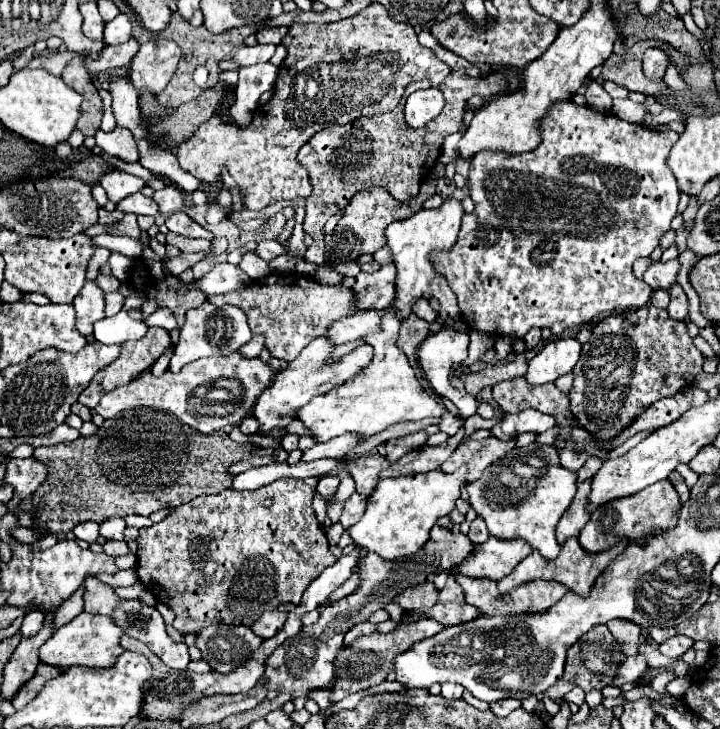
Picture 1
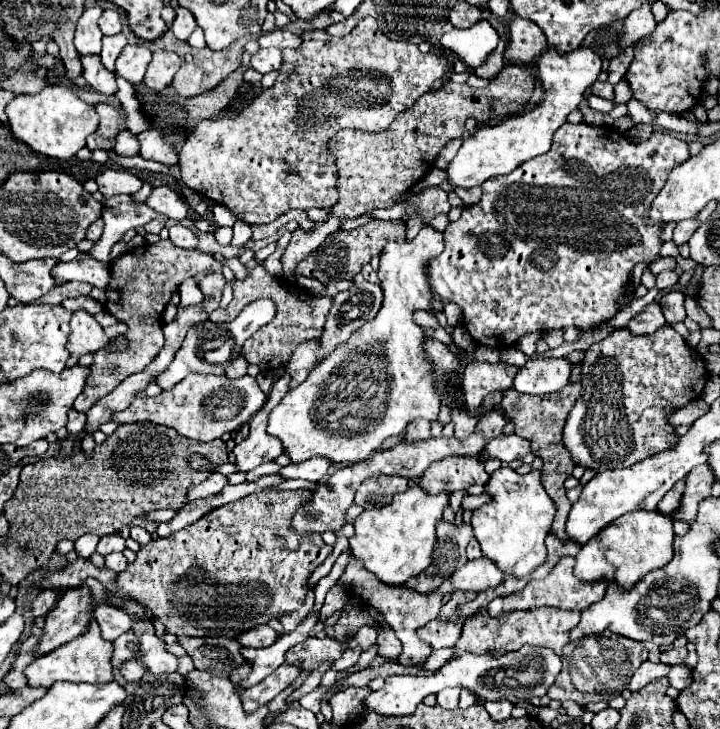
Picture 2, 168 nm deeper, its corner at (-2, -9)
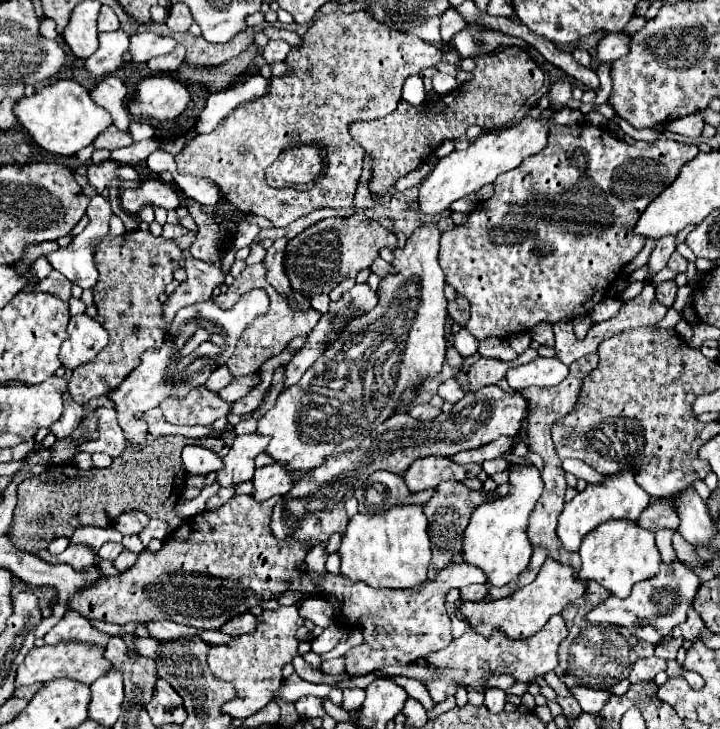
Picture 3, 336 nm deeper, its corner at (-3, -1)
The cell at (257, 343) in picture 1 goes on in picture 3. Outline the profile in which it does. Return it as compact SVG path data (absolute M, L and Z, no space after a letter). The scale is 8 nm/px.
M221 365L221 367L217 367L217 369L209 375L209 379L207 379L207 387L211 387L211 391L221 391L221 389L227 387L231 381L233 381L231 371L227 371L227 367Z

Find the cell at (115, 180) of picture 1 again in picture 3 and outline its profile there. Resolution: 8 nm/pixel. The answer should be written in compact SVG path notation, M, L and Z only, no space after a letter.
M113 159L103 161L99 165L89 165L87 169L87 179L89 183L97 189L97 193L101 193L113 179L131 179L131 181L139 181L137 171L131 165L125 163L117 163Z

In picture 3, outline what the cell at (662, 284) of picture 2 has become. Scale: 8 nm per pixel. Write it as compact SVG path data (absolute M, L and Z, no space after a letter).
M675 251L675 253L671 255L667 267L669 267L671 271L675 271L675 273L683 273L683 271L687 271L687 259L681 257L681 255Z

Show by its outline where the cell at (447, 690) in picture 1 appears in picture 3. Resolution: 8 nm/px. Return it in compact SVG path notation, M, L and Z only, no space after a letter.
M553 615L545 623L545 627L539 633L535 633L531 639L507 639L503 631L495 631L491 639L483 639L483 635L479 635L477 631L471 631L469 627L461 637L453 639L447 649L431 653L427 657L435 673L435 679L427 685L427 691L431 699L439 703L455 695L455 685L471 685L481 689L489 673L513 675L517 681L533 681L537 675L545 675L555 669L557 647L565 635L567 635L567 627L561 615Z

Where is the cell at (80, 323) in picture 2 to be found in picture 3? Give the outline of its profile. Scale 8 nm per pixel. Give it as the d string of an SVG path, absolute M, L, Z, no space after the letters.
M75 315L67 325L69 337L61 345L59 359L67 369L75 369L91 361L105 345L107 331L89 315Z

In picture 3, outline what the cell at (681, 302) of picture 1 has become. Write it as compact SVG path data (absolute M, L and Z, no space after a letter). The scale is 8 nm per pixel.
M665 281L665 283L657 285L655 293L657 293L657 299L659 299L665 307L671 307L671 305L675 303L677 285L675 281Z

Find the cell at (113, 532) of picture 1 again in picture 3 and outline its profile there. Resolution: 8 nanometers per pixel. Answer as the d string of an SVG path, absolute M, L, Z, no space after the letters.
M109 541L109 543L105 543L105 545L99 549L97 557L99 557L99 559L113 561L121 551L123 551L123 545L121 545L121 543L113 543L113 541Z

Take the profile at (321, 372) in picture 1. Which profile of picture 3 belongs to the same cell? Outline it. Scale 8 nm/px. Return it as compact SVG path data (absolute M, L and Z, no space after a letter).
M239 435L235 437L231 451L225 455L225 467L217 473L221 487L251 481L255 473L255 457L267 447L267 435Z

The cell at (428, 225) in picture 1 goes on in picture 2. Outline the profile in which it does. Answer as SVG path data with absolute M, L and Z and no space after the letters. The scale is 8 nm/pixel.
M422 227L420 233L418 233L410 243L402 243L402 245L400 245L400 243L388 243L388 245L384 247L384 251L380 253L380 269L378 269L380 287L382 287L382 293L384 293L382 309L376 313L376 317L374 317L372 321L364 323L358 331L354 331L346 343L340 343L324 361L320 361L320 363L310 371L310 375L306 377L306 381L302 381L296 389L292 389L290 393L286 393L286 397L284 397L284 399L272 409L272 413L270 413L270 419L268 419L268 435L272 435L272 437L276 437L276 439L282 441L284 455L288 455L292 463L302 463L302 461L306 461L306 459L310 459L310 457L316 457L316 455L330 459L330 463L356 463L356 461L368 459L368 455L370 455L374 449L380 449L382 443L384 443L384 439L394 437L394 435L400 435L400 433L408 427L408 423L412 423L414 419L424 417L424 419L430 419L430 421L432 421L432 419L438 417L438 407L440 407L442 395L438 393L438 381L436 381L436 377L434 377L432 359L430 359L430 357L426 355L426 351L424 351L424 339L426 339L426 335L424 335L422 327L416 325L416 321L414 321L414 311L416 311L416 309L432 311L432 313L438 317L440 325L446 327L446 317L444 317L444 313L442 313L442 311L436 311L436 309L432 307L432 293L434 293L434 291L432 291L432 285L430 285L428 275L426 275L426 265L428 265L428 261L436 259L442 251L444 251L444 235L438 233L438 231L434 231L432 227Z

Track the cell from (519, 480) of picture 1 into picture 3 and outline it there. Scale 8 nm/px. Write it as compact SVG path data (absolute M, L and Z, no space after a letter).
M509 465L509 493L497 501L479 505L465 529L463 555L471 565L481 567L487 573L487 581L493 585L507 585L527 567L533 545L527 537L529 517L535 511L539 497L543 495L543 479L533 465Z

